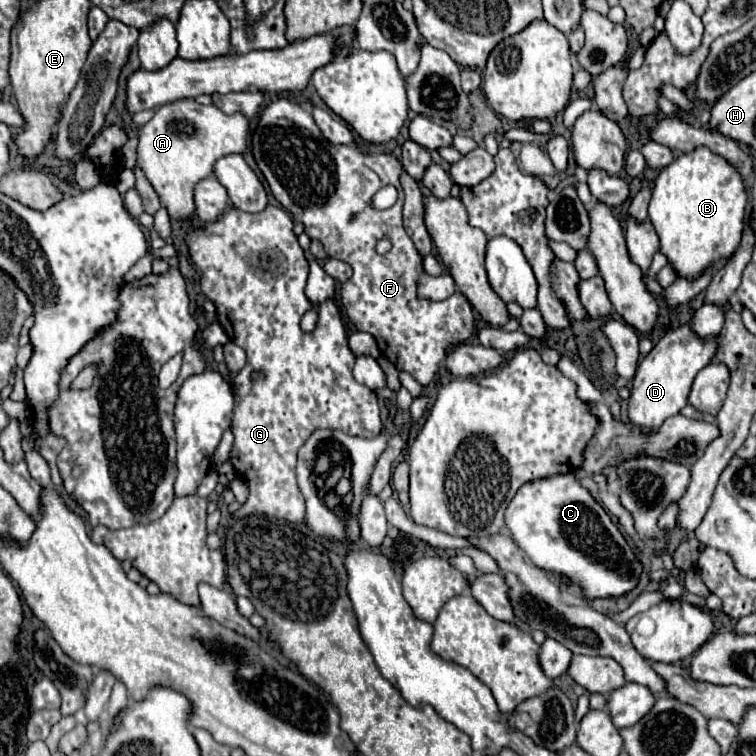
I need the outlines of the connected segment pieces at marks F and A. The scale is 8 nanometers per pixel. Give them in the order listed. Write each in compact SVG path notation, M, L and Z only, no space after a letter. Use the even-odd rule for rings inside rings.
M276 100L262 112L252 134L252 154L268 180L270 192L296 222L304 224L304 232L322 242L330 258L352 266L354 276L342 284L340 296L354 326L372 334L380 354L398 370L408 372L420 384L430 384L446 360L446 352L474 334L474 312L460 290L442 302L418 296L422 256L402 226L402 164L390 154L364 158L352 146L330 144L312 114L290 100ZM388 184L398 188L398 202L388 210L372 208L370 198ZM380 238L392 242L388 254L376 252Z
M176 100L156 108L150 122L138 134L138 166L160 196L170 220L188 222L196 216L194 188L200 180L214 176L214 164L228 154L246 154L248 120L242 114L226 116L214 104L202 106L194 100Z

